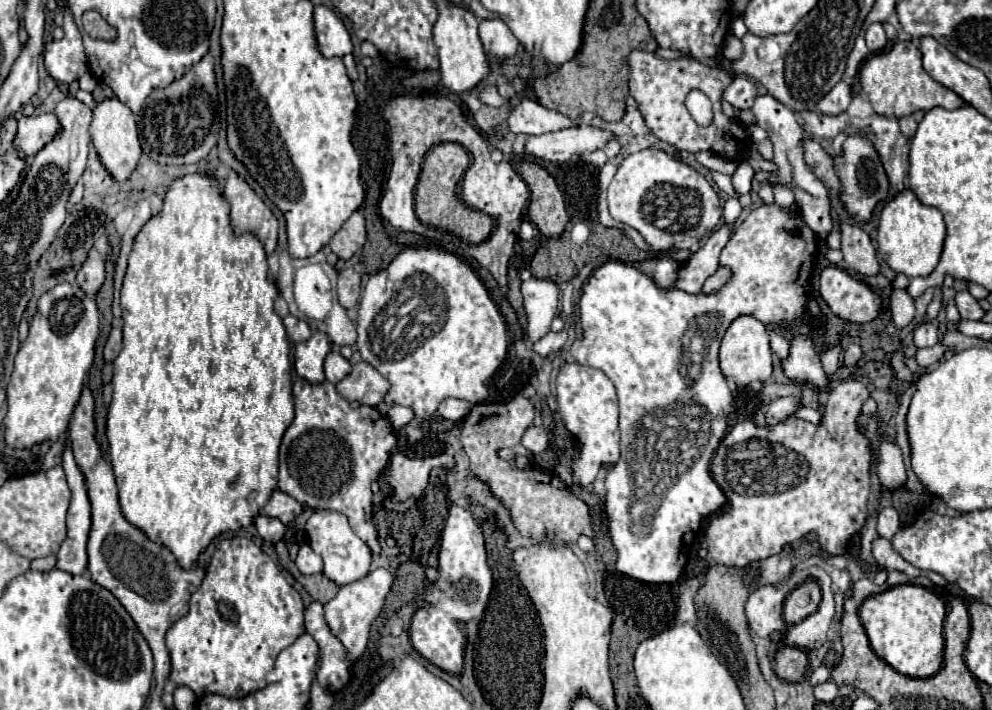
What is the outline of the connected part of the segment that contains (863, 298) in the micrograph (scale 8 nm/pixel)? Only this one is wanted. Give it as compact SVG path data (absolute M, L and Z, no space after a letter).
M831 265L821 271L819 293L835 315L851 323L867 323L879 315L879 295L839 267Z

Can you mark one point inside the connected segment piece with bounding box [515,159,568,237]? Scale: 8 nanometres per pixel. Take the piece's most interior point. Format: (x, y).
(546, 209)

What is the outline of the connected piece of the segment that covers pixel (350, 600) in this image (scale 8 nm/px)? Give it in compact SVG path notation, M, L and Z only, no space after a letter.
M377 567L367 577L351 583L351 585L343 585L339 589L339 593L335 595L335 599L331 599L329 603L325 603L325 619L327 619L327 625L341 639L341 643L345 645L351 661L359 659L361 653L365 651L367 641L369 641L371 623L375 621L375 617L383 609L385 597L391 591L391 585L393 585L393 577L395 577L393 571L389 571L385 567Z

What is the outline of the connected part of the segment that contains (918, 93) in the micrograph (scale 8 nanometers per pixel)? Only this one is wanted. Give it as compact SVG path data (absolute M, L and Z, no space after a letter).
M897 41L885 53L871 55L859 73L861 81L861 97L865 97L875 113L885 117L905 117L915 111L929 111L933 107L943 109L959 109L965 101L945 85L937 83L921 65L921 51L911 41Z

